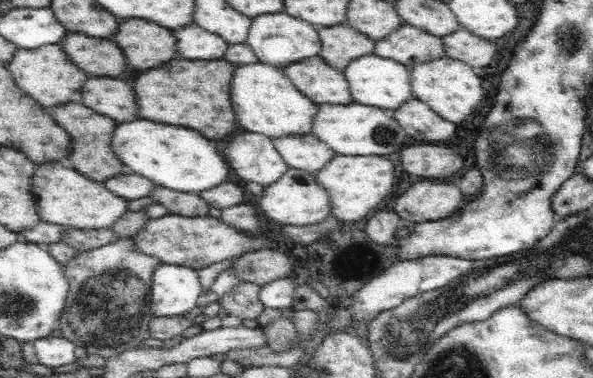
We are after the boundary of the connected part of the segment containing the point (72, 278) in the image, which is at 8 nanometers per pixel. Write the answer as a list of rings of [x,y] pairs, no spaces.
[[[129,238],[116,240],[70,259],[62,266],[69,285],[69,292],[57,322],[57,327],[62,330],[62,337],[71,341],[74,347],[84,347],[87,355],[99,355],[104,359],[135,349],[151,338],[148,335],[148,324],[153,315],[149,309],[149,291],[152,272],[158,265],[162,265],[158,260],[134,252]]]

